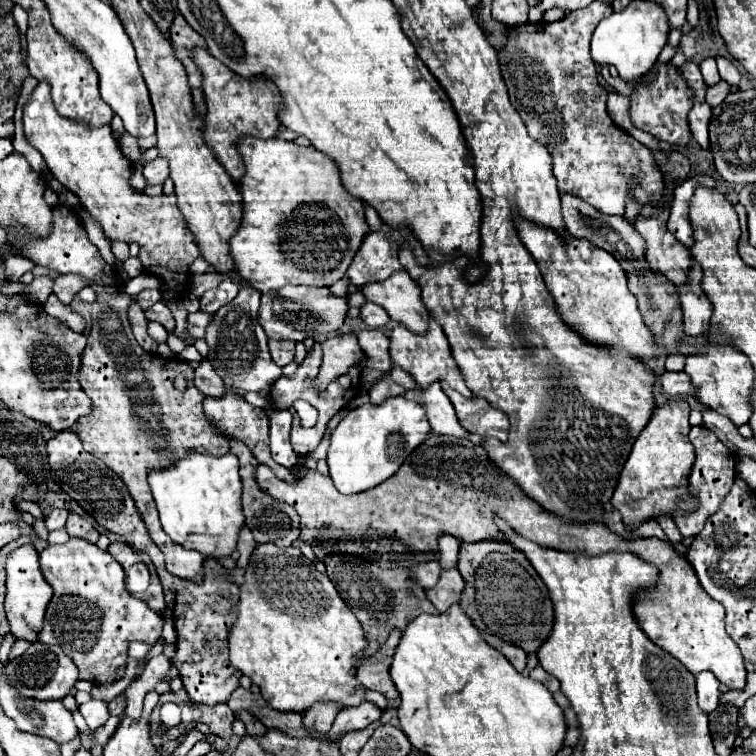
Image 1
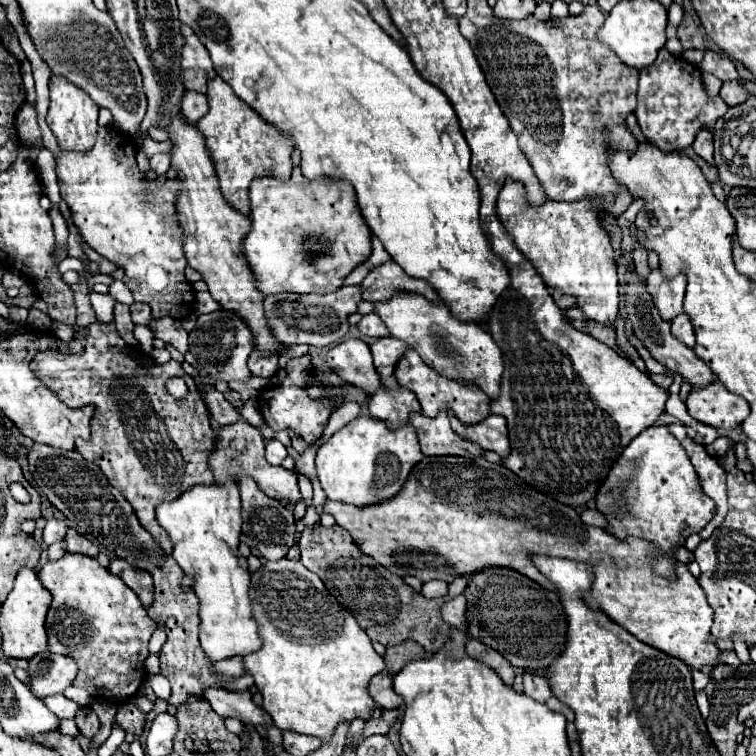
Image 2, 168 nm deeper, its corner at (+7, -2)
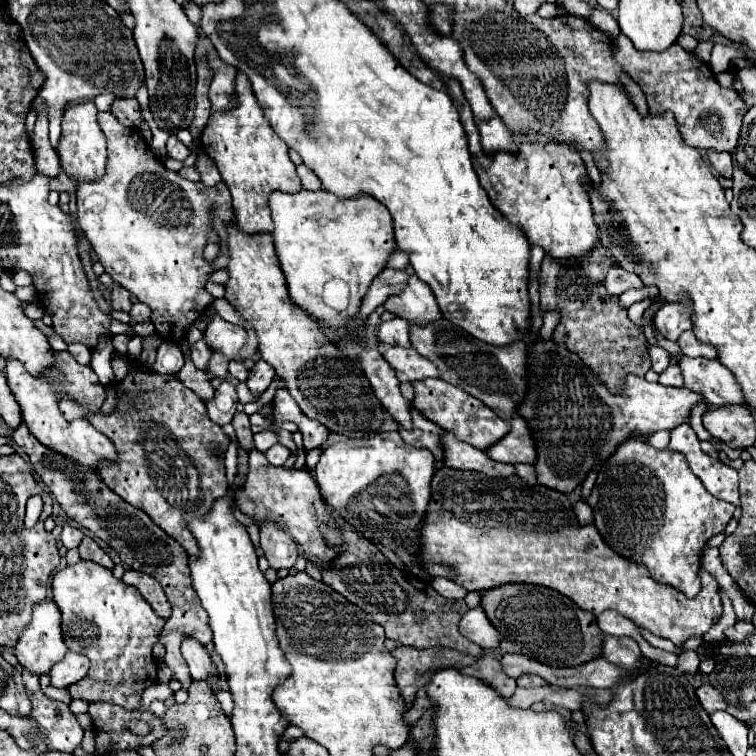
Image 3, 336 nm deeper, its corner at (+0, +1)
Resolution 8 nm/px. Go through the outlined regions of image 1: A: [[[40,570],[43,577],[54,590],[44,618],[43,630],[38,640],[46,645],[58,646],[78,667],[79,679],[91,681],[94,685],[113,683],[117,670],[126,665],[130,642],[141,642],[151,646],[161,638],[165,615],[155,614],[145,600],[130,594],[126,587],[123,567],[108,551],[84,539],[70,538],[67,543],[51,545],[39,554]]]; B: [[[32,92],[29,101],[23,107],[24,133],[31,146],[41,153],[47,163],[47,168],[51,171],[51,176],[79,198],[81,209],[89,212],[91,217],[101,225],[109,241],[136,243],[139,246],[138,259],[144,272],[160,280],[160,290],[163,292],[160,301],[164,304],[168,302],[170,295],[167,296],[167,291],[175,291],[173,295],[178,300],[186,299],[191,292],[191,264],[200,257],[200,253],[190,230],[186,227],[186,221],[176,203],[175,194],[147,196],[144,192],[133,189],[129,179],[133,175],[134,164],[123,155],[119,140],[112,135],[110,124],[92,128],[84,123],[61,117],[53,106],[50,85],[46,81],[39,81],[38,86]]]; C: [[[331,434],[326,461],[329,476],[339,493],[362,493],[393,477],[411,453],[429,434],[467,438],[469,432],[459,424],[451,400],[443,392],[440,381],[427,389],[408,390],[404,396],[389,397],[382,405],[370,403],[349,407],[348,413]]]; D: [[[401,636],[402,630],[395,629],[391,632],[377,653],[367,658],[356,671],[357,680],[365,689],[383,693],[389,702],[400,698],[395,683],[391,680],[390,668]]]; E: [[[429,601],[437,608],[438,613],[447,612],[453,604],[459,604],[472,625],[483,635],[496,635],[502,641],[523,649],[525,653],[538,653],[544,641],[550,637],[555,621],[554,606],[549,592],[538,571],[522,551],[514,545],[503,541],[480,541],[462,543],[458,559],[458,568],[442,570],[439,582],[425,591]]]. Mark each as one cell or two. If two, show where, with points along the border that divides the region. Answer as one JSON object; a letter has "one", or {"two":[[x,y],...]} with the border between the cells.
{"A":"one","B":"one","C":{"two":[[404,395],[406,398],[417,403],[424,411],[430,433]]},"D":"one","E":{"two":[[458,568],[458,573],[463,579],[463,590],[459,597],[459,603]]}}

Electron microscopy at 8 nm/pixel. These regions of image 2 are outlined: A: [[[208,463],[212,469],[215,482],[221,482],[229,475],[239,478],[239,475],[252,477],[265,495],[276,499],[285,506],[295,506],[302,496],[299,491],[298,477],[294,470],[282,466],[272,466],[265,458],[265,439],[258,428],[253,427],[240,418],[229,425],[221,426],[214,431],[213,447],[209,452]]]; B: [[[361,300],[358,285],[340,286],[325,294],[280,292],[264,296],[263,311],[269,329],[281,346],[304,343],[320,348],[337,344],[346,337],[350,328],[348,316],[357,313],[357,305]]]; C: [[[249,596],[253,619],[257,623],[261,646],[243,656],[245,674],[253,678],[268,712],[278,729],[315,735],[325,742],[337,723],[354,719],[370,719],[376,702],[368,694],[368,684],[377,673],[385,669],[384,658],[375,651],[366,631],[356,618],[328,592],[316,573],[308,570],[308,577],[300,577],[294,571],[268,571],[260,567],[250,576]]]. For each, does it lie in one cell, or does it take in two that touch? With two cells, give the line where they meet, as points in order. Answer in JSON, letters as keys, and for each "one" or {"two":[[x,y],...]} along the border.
{"A":"one","B":"one","C":"one"}

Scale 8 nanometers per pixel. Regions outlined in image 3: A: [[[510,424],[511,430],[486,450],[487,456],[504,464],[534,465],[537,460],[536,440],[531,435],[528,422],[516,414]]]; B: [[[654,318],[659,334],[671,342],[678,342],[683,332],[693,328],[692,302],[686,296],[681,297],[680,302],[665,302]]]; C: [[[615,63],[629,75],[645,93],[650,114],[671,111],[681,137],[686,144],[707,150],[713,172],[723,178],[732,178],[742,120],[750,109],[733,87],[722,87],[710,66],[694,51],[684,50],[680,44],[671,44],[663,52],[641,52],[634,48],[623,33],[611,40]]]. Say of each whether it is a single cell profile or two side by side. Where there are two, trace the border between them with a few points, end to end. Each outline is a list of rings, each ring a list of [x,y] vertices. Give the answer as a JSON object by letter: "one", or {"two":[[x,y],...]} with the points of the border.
{"A":"one","B":"one","C":{"two":[[708,151],[711,149],[726,151],[734,159]]}}

